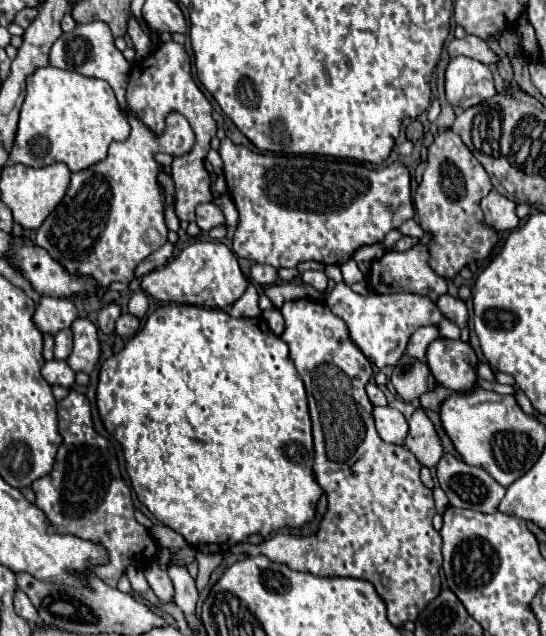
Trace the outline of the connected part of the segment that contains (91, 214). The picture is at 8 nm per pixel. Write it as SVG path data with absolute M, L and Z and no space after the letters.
M179 113L167 117L167 131L163 135L155 135L133 117L129 117L129 123L129 139L111 143L105 161L71 175L65 197L43 221L35 235L37 241L33 241L71 275L91 277L97 287L107 287L113 281L129 283L135 265L167 241L167 227L163 221L165 201L157 185L157 163L153 155L157 151L183 155L195 141L193 129Z

